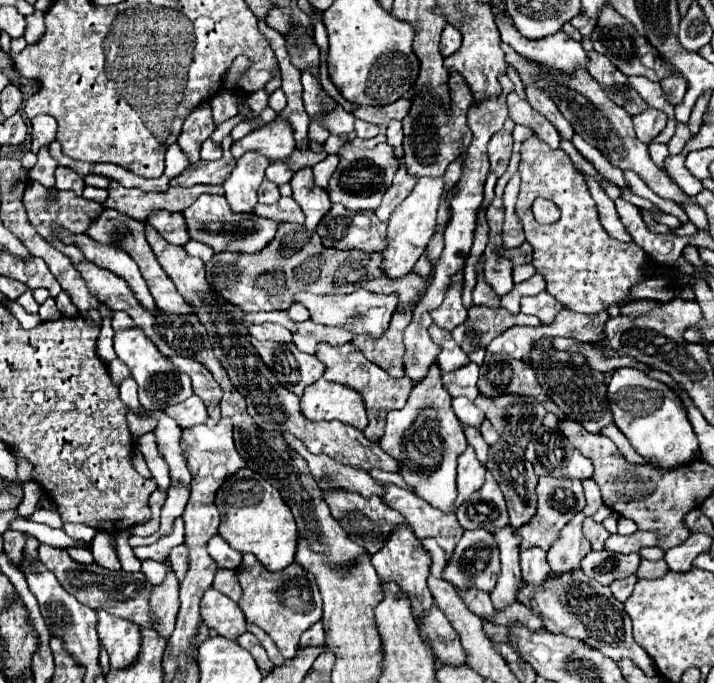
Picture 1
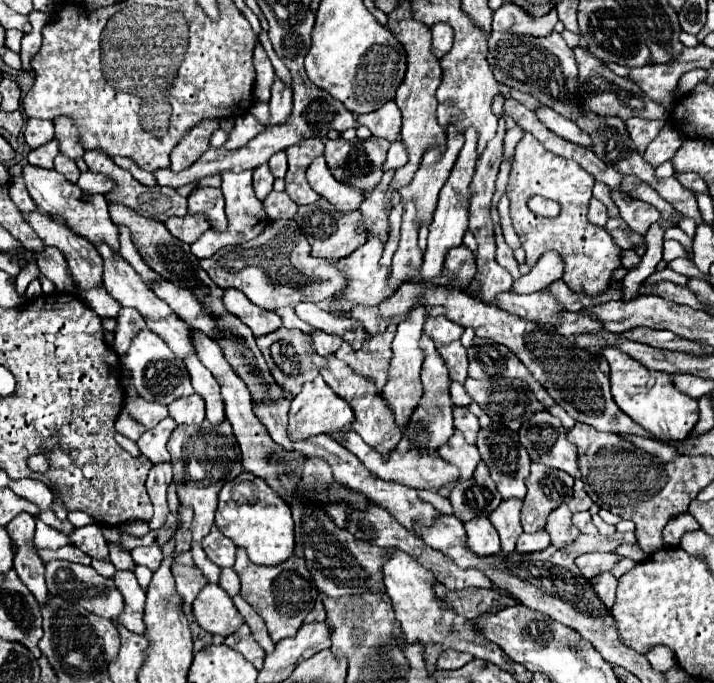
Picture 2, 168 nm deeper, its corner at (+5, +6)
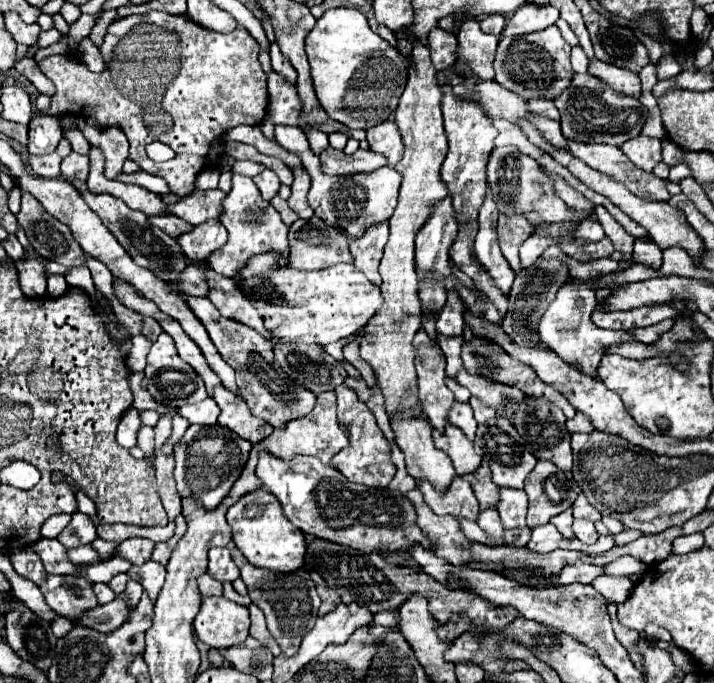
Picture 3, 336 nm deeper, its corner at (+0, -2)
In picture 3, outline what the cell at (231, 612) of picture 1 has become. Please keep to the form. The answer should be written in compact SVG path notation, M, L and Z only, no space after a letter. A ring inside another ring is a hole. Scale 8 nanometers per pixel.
M226 597L202 599L200 613L194 619L198 639L216 649L242 643L248 637L248 627L248 609Z

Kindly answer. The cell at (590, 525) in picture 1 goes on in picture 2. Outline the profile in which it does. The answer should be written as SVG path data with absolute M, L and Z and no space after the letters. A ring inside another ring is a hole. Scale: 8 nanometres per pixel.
M583 511L583 513L575 513L573 515L573 525L581 531L581 533L589 533L589 535L597 535L597 527L591 521L591 513Z

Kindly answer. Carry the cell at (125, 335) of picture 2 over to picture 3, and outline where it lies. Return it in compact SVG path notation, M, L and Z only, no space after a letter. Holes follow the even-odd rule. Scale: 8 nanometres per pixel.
M146 317L142 319L142 335L148 339L148 341L156 341L156 337L162 333L162 327L152 319L152 317Z

